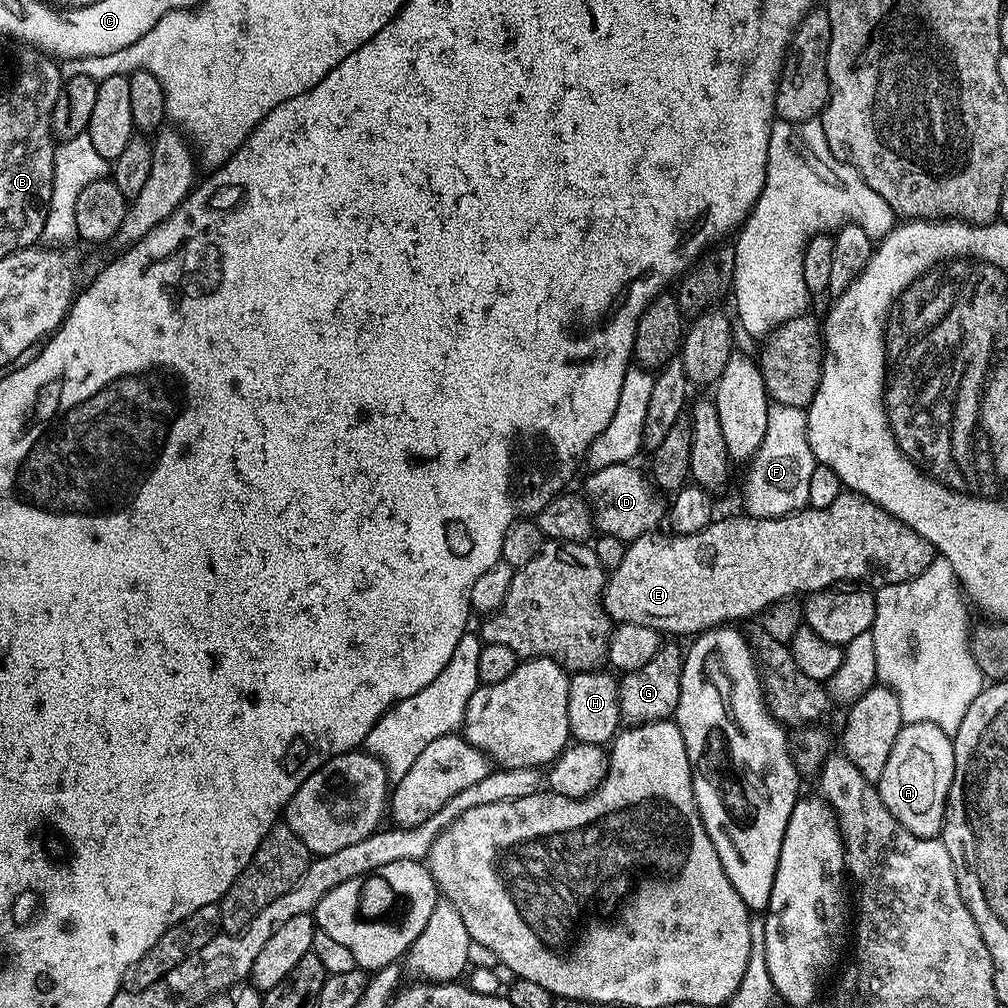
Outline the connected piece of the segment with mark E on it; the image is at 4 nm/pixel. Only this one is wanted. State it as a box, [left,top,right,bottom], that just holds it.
[605,490,938,637]

